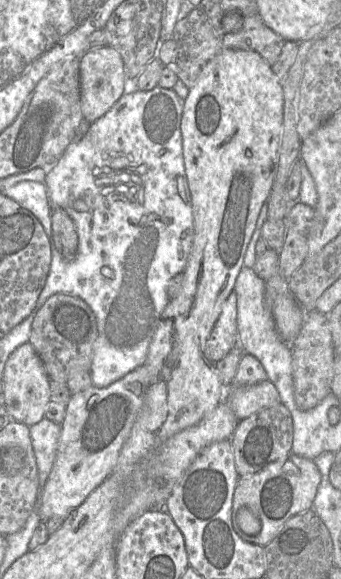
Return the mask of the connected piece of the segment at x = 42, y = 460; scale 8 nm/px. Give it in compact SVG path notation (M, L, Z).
M46 418L30 427L32 446L37 462L40 489L48 479L56 458L61 425Z

